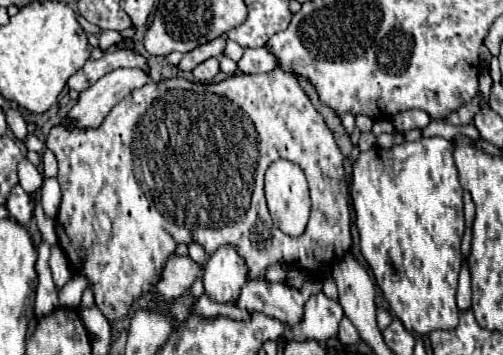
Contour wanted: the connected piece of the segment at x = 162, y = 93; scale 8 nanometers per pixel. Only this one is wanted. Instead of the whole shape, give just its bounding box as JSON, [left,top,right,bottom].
[45,66,351,320]

